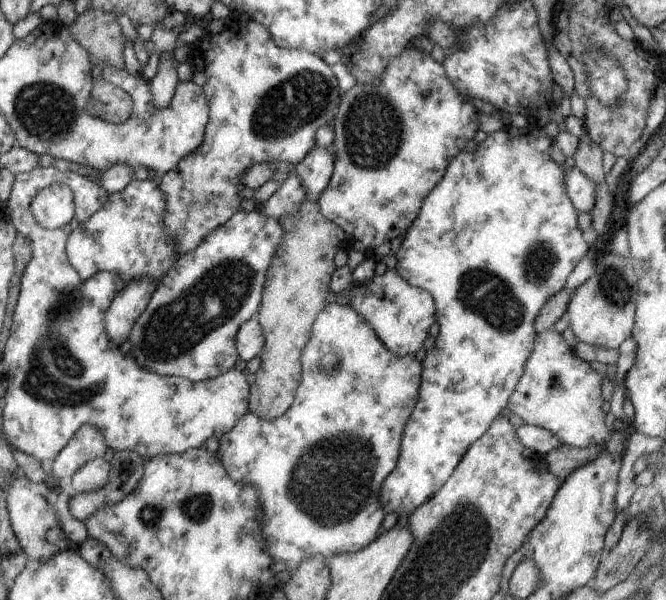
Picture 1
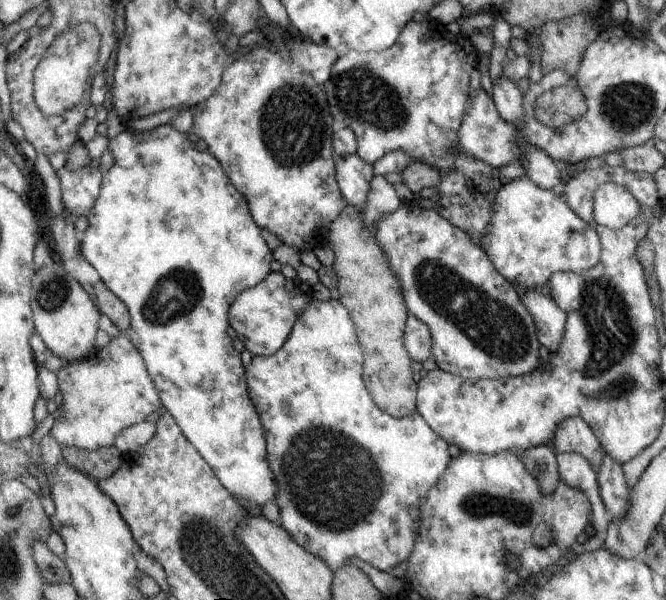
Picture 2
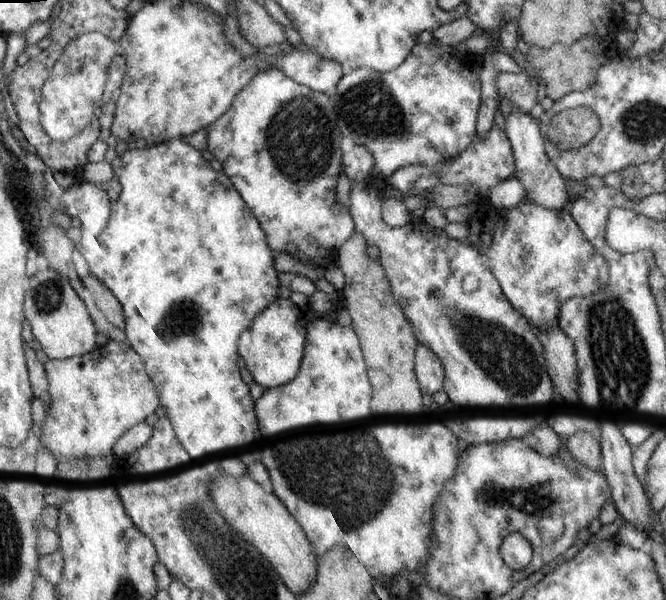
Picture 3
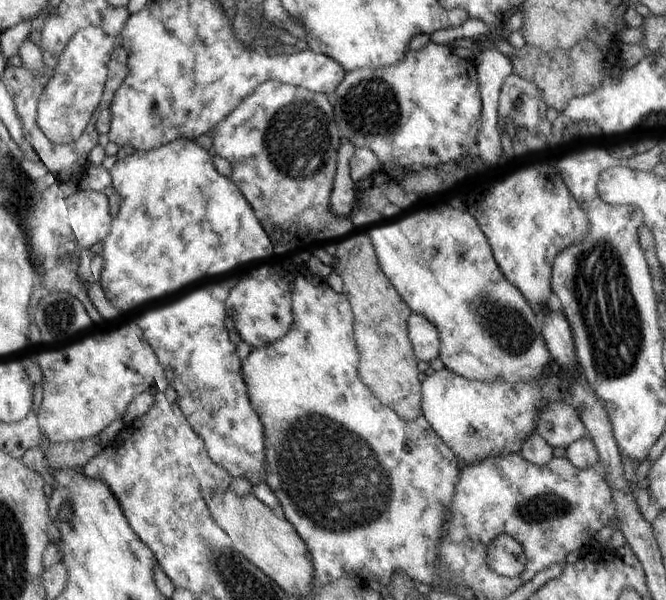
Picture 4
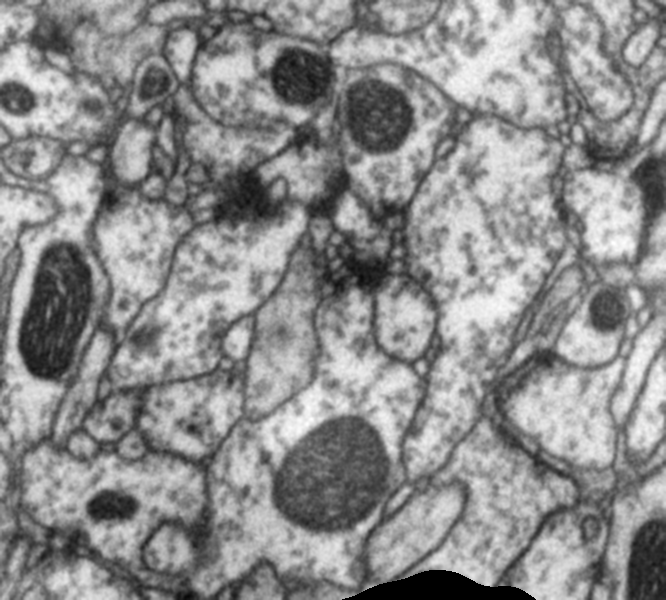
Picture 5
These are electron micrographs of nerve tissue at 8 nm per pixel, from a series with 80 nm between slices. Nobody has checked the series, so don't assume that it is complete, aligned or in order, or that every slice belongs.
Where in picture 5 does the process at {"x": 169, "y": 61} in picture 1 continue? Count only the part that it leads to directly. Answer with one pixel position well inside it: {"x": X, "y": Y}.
{"x": 132, "y": 156}

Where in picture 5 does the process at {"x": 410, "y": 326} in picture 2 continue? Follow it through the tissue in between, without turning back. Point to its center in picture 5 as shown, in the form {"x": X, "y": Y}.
{"x": 237, "y": 343}

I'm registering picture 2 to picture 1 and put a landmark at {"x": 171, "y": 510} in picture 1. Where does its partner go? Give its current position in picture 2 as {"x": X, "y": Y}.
{"x": 494, "y": 510}

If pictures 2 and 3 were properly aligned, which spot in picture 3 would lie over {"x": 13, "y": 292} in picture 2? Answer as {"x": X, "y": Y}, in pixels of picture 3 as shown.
{"x": 6, "y": 290}

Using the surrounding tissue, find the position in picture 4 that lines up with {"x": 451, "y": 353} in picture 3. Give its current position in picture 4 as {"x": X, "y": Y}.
{"x": 443, "y": 320}

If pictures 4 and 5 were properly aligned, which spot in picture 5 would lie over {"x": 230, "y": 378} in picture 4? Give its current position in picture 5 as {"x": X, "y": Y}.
{"x": 433, "y": 391}

